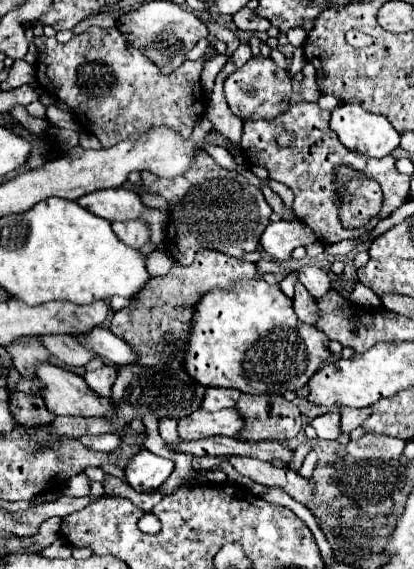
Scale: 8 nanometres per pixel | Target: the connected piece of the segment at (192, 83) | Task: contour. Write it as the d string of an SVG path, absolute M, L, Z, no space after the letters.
M91 26L83 34L75 34L69 42L61 44L53 36L37 36L35 46L39 50L39 58L35 62L37 68L37 82L55 98L59 98L81 124L85 126L87 132L95 134L101 142L103 148L111 148L121 140L131 140L141 136L145 130L151 126L169 126L177 132L181 132L185 138L191 136L191 130L195 122L203 116L205 112L205 92L199 84L201 70L207 62L205 56L199 60L185 60L175 74L159 74L157 66L135 46L131 46L125 38L123 32L119 32L115 26L113 28L99 28Z

